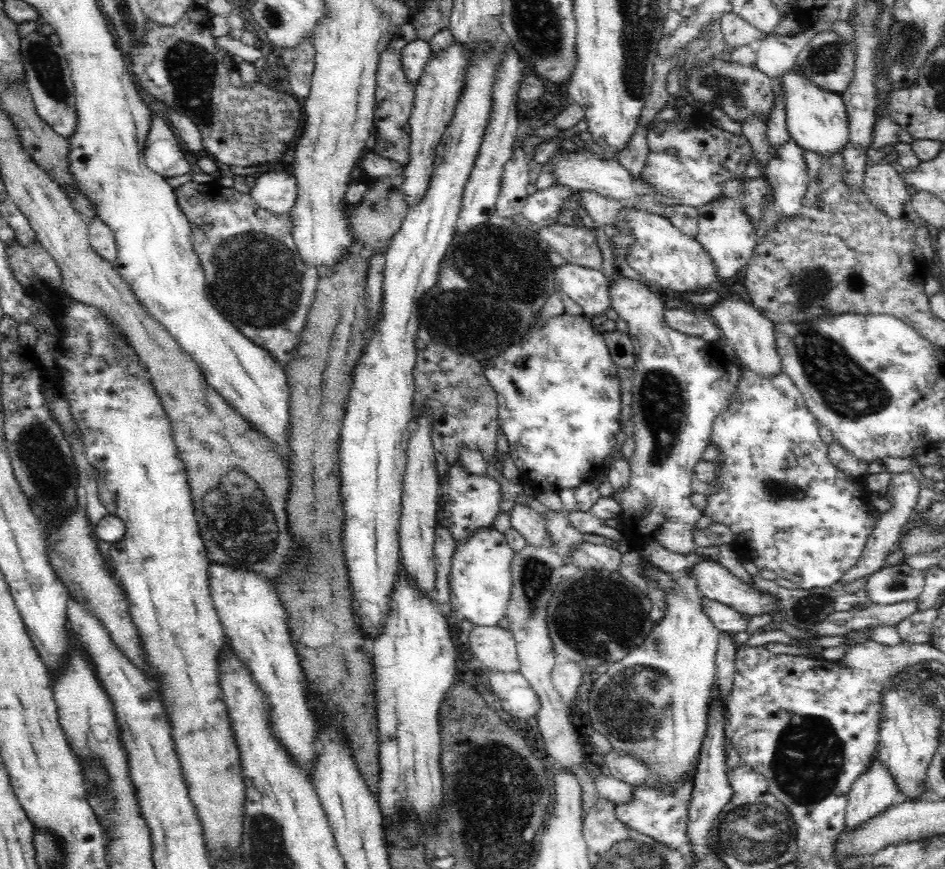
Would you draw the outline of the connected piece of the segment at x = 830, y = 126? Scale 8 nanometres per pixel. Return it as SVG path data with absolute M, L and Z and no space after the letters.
M794 62L778 80L784 93L784 110L792 141L799 147L818 154L834 154L840 146L849 142L849 118L840 92L830 92L814 84L801 73L797 62Z

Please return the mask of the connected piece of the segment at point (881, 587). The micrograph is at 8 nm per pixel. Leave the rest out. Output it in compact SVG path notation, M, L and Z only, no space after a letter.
M906 563L878 569L868 577L865 585L867 604L890 604L915 601L924 588L925 577Z

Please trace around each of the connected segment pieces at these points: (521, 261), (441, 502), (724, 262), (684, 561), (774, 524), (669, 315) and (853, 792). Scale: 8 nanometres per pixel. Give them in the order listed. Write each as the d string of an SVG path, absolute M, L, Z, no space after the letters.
M496 214L465 235L454 235L440 265L437 283L432 292L428 292L419 302L421 327L430 332L434 343L442 343L457 354L469 356L485 368L492 358L526 338L546 300L554 294L555 271L548 256L550 248L531 228L512 219L503 220Z
M458 460L448 473L439 478L438 504L436 510L437 525L446 527L455 547L469 539L477 530L489 529L494 524L494 518L501 512L500 503L507 500L500 489L500 483L491 476L470 475L464 465Z
M730 179L721 194L727 196L723 201L718 199L713 203L700 205L698 214L699 229L695 239L698 245L706 251L706 256L712 259L716 269L716 281L725 282L734 278L736 274L749 263L756 246L756 227L748 221L744 209L734 201L734 190L738 188L740 179Z
M653 542L640 550L639 554L644 561L651 562L662 571L666 571L672 575L676 572L683 571L685 568L694 566L698 564L698 562L711 558L697 552L691 552L689 554L668 552L664 547Z
M747 369L744 374L741 374L739 382L738 392L732 398L732 402L730 402L726 412L714 419L711 441L720 448L720 459L717 462L722 470L720 470L720 476L718 476L718 492L707 496L708 505L706 506L705 515L710 516L714 523L726 524L732 530L735 535L732 545L739 559L752 560L757 568L772 570L772 572L776 572L778 578L791 580L800 589L830 589L832 584L841 580L842 576L860 560L865 547L864 543L871 535L874 524L877 522L876 518L867 513L867 502L870 493L865 487L861 489L854 487L855 483L858 482L856 478L846 476L844 472L840 472L830 464L826 453L828 452L828 445L822 442L818 433L818 421L808 411L804 398L788 375L784 373L771 379L764 379Z
M682 306L678 309L666 308L662 315L664 315L664 322L667 323L667 326L678 333L692 337L702 335L702 339L710 343L714 343L721 336L712 318L700 313L688 312Z
M877 750L866 770L854 778L846 798L845 827L850 830L860 827L891 805L906 801Z

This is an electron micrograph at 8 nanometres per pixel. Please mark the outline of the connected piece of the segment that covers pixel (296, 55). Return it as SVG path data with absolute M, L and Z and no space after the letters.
M304 39L296 48L282 49L281 58L289 72L293 96L306 98L311 89L315 69L315 48L310 39Z

